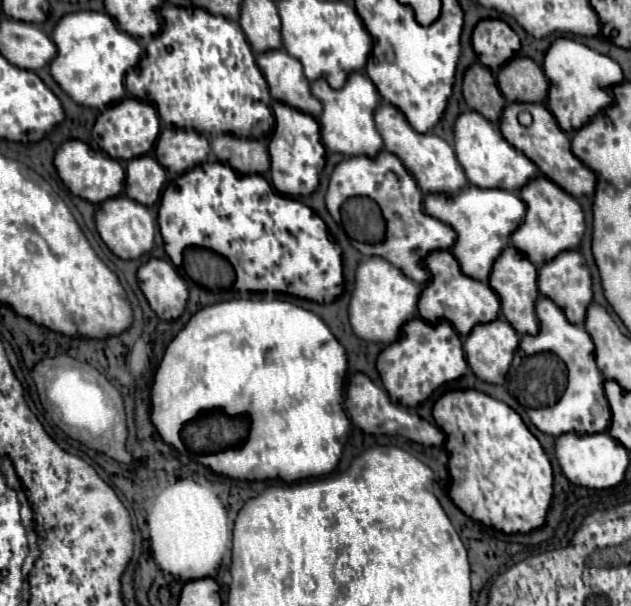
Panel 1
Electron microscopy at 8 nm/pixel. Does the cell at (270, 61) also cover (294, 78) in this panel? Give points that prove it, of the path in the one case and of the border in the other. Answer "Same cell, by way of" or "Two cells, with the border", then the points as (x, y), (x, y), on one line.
Same cell, by way of (289, 60)

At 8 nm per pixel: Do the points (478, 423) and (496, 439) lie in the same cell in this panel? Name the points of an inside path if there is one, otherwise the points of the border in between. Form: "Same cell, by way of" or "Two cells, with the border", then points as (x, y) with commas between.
Same cell, by way of (491, 443)

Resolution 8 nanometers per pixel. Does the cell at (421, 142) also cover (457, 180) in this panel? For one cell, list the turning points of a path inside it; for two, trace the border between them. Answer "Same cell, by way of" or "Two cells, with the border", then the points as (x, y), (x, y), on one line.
Same cell, by way of (443, 154)

